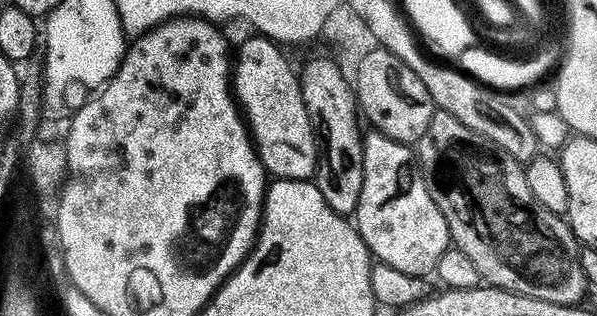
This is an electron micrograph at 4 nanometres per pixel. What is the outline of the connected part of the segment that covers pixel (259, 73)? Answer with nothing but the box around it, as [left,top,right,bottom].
[233,35,319,181]

